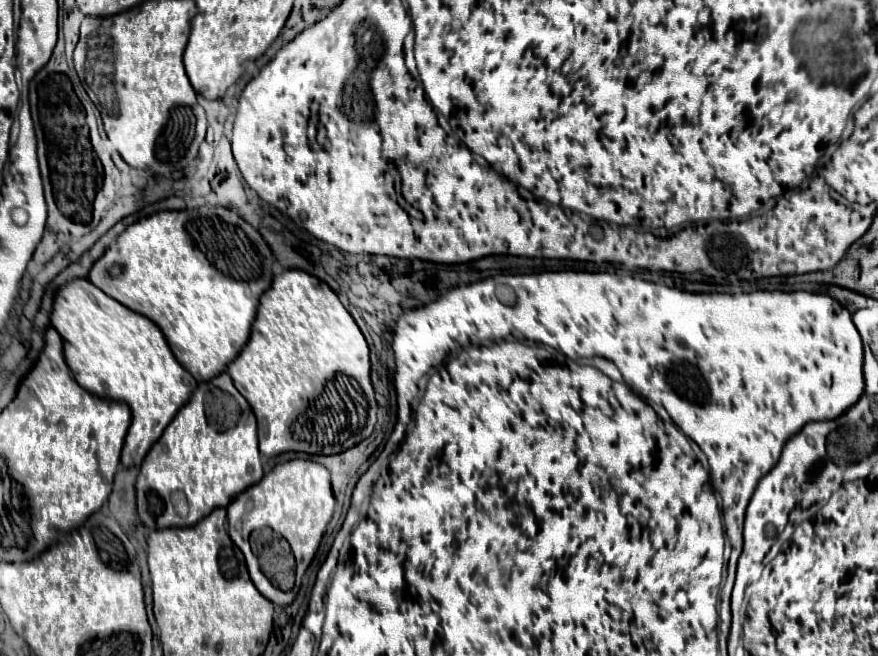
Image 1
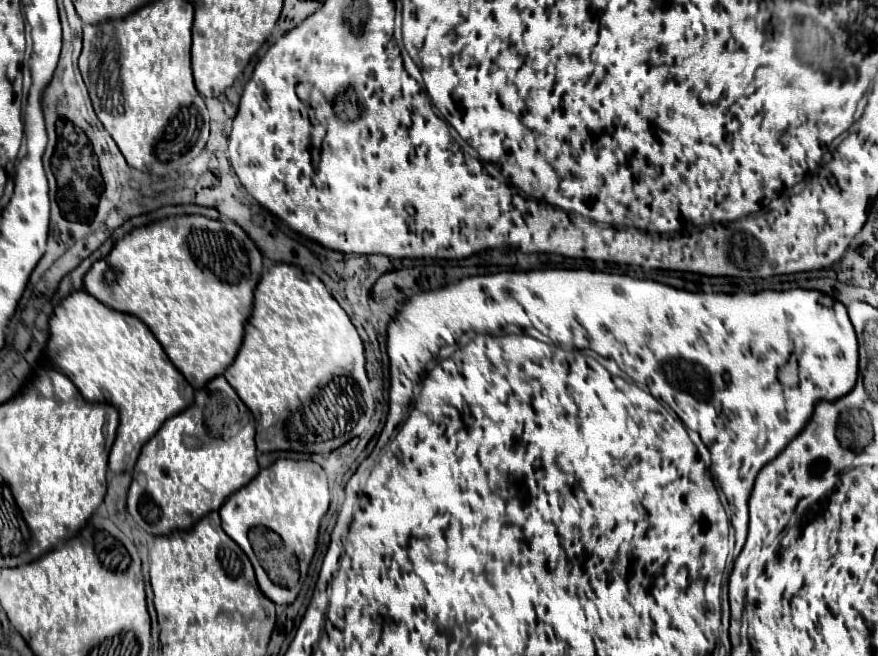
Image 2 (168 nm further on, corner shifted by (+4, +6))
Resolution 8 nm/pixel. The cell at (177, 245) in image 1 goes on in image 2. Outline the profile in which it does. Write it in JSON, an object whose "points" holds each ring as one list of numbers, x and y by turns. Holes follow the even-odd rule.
{"points":[[179,215,133,229,115,243,109,257,93,263,83,279,83,287,109,309,141,319,187,383,193,389,201,389,207,381,225,373,241,347,243,329,251,315,253,289,257,287,263,269,261,261,263,255,255,243,235,223,213,221,201,215]]}

